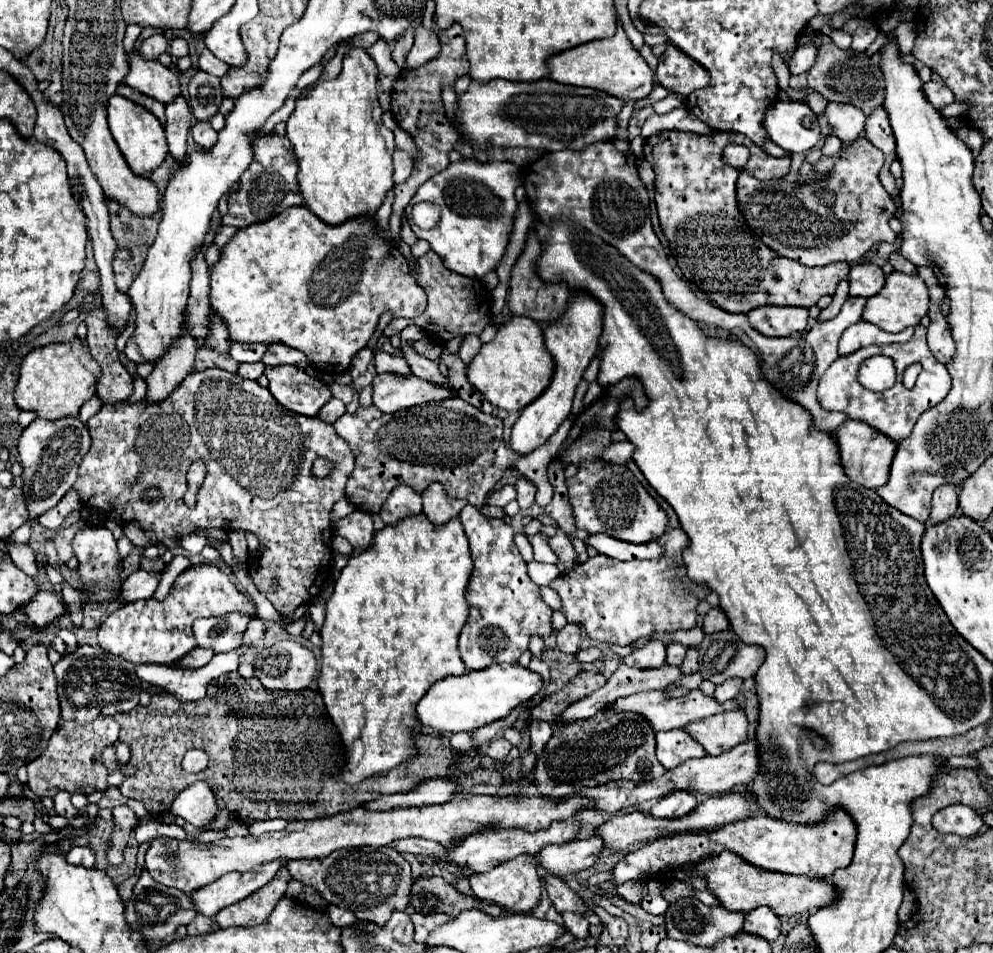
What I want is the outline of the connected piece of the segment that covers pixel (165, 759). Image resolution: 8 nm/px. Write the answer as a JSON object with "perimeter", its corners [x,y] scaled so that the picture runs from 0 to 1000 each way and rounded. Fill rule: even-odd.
{"perimeter":[[[229,706],[210,719],[206,736],[206,746],[192,742],[192,748],[188,748],[184,738],[180,738],[172,727],[166,727],[152,731],[148,742],[140,740],[132,748],[114,750],[122,761],[122,778],[132,784],[132,803],[138,807],[136,815],[128,815],[122,824],[124,836],[138,838],[148,847],[148,851],[162,855],[170,851],[182,828],[192,824],[196,817],[206,817],[212,822],[215,832],[227,841],[227,849],[247,866],[281,857],[287,861],[329,857],[380,836],[380,832],[368,832],[366,838],[366,834],[355,830],[353,824],[345,822],[339,811],[331,815],[331,796],[345,796],[345,782],[319,725],[307,723],[297,727],[277,727],[265,723],[257,710],[245,712],[241,706]],[[190,786],[204,786],[210,792],[210,805],[204,811],[186,811],[182,807],[184,792]]]}

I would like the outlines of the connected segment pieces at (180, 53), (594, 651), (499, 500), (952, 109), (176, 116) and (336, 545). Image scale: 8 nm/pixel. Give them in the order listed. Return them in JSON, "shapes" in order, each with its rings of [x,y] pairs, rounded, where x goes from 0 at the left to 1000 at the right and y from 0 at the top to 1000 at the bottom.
{"shapes":[[[[176,39],[174,43],[172,43],[172,49],[170,49],[170,58],[172,60],[186,60],[190,56],[190,49],[188,49],[188,43],[186,41],[182,41],[182,39]]],[[[593,679],[593,681],[585,681],[579,692],[581,692],[583,696],[597,696],[597,694],[601,694],[601,692],[607,692],[607,689],[609,689],[607,681],[603,681],[603,679]]],[[[509,509],[509,511],[505,511],[503,515],[496,515],[496,517],[492,519],[492,530],[509,532],[513,526],[519,524],[519,519],[521,519],[519,511],[517,511],[517,509]]],[[[958,108],[958,110],[954,110],[954,112],[946,114],[946,116],[948,116],[948,121],[950,121],[952,125],[956,125],[956,123],[966,123],[966,121],[970,121],[970,119],[974,116],[974,110],[972,110],[972,108]]],[[[184,102],[176,104],[176,108],[168,110],[168,133],[166,144],[170,152],[170,163],[182,173],[188,165],[188,142],[192,133],[194,119]]],[[[341,561],[335,563],[335,578],[341,580],[341,582],[347,582],[347,584],[353,584],[353,582],[355,582],[355,574],[353,574],[353,570],[351,570],[349,566],[341,563]]]]}

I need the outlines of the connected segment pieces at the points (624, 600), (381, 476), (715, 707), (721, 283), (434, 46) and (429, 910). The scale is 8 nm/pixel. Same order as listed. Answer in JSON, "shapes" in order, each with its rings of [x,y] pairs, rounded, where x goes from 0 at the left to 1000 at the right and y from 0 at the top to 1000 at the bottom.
{"shapes":[[[[672,555],[664,570],[670,574],[670,582],[656,589],[621,589],[609,582],[601,582],[591,587],[589,591],[581,591],[581,595],[571,601],[571,605],[559,605],[553,616],[561,620],[565,626],[565,641],[571,647],[573,654],[585,656],[589,664],[599,673],[609,675],[621,675],[621,677],[633,677],[635,673],[641,673],[646,668],[658,666],[658,664],[678,664],[684,660],[698,660],[702,652],[702,633],[708,631],[708,626],[714,622],[714,618],[700,614],[692,601],[686,587],[688,574],[694,570],[690,557],[684,555]]],[[[456,417],[454,421],[446,421],[446,425],[424,425],[418,429],[406,429],[402,433],[390,435],[382,433],[378,425],[374,427],[360,427],[358,433],[347,433],[341,438],[341,442],[335,444],[337,452],[351,465],[355,477],[358,477],[358,494],[349,503],[349,524],[360,530],[360,534],[370,538],[382,538],[386,532],[386,526],[390,526],[392,517],[400,509],[412,509],[420,517],[426,517],[436,505],[444,507],[452,522],[468,524],[478,532],[486,532],[488,522],[496,515],[498,507],[505,503],[507,494],[519,486],[521,492],[535,505],[541,507],[543,513],[543,532],[551,532],[557,524],[557,511],[551,503],[551,488],[561,480],[565,465],[571,461],[575,450],[575,438],[561,450],[561,454],[551,463],[547,471],[539,471],[539,475],[533,475],[533,480],[519,480],[513,469],[507,465],[507,442],[503,438],[490,435],[484,429],[468,423],[462,417]]],[[[668,723],[664,725],[648,725],[648,727],[639,727],[639,729],[631,729],[631,731],[623,731],[621,736],[617,736],[613,740],[613,744],[617,748],[641,748],[648,754],[654,757],[654,761],[658,763],[658,767],[674,767],[674,765],[684,765],[690,763],[696,757],[708,754],[708,752],[716,752],[724,746],[736,746],[736,744],[744,744],[740,736],[732,736],[728,740],[724,740],[718,731],[708,729],[704,723],[694,725],[694,729],[690,731],[674,731]]],[[[668,137],[650,148],[648,163],[660,177],[660,213],[664,232],[668,238],[670,249],[674,251],[678,270],[686,280],[692,295],[704,301],[722,322],[734,328],[754,328],[766,320],[803,320],[803,322],[819,322],[829,310],[841,310],[843,299],[853,293],[855,278],[853,276],[837,276],[831,280],[811,280],[805,274],[797,274],[778,265],[750,234],[748,226],[742,217],[741,192],[744,179],[734,175],[728,168],[728,157],[734,151],[741,150],[754,154],[755,166],[750,179],[766,188],[789,188],[795,182],[797,165],[776,165],[758,148],[745,140],[720,137],[718,142],[700,142],[700,140],[686,140],[686,137]]],[[[420,28],[418,30],[418,45],[411,58],[409,59],[408,70],[420,71],[439,60],[443,55],[444,45],[440,35],[428,30],[428,28]]],[[[422,920],[414,929],[414,952],[426,960],[448,958],[460,962],[468,954],[482,954],[492,960],[503,960],[507,954],[482,943],[464,939],[454,927],[444,920]]]]}

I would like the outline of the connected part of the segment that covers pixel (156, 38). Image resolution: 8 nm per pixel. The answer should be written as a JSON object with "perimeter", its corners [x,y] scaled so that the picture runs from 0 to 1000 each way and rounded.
{"perimeter":[[[154,37],[144,43],[140,56],[144,62],[158,62],[162,56],[168,54],[168,47],[170,47],[170,43],[166,37]]]}

